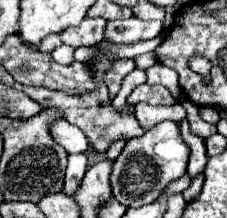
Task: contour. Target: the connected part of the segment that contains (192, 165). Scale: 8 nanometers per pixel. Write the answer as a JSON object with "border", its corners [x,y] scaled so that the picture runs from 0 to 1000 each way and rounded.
{"border":[[[806,550],[806,569],[789,569],[789,587],[797,587],[806,642],[841,679],[841,725],[833,725],[833,780],[824,789],[833,789],[841,817],[859,817],[903,780],[903,752],[912,752],[912,725],[921,725],[912,688],[903,688],[903,642],[885,642],[859,615],[841,615],[824,550]]]}

